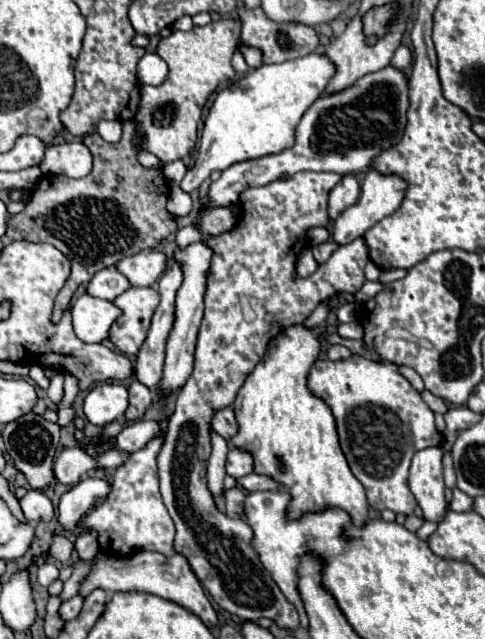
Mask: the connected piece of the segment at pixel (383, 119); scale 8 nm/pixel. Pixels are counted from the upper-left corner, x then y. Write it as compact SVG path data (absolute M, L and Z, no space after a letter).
M390 65L384 67L382 71L376 71L374 75L364 75L362 79L358 79L358 83L354 83L354 87L350 87L350 91L340 91L338 95L326 95L326 99L322 99L322 97L316 99L310 105L310 109L304 113L304 117L296 129L294 147L290 147L278 155L266 155L262 159L234 163L226 171L222 171L218 181L210 183L206 203L202 203L200 209L196 211L194 225L198 223L198 213L204 207L206 209L228 207L228 205L236 203L240 193L250 187L268 185L278 179L288 179L300 171L332 171L332 173L340 173L340 175L370 171L370 163L372 163L374 155L378 155L378 151L390 149L394 143L398 143L398 139L402 139L402 131L406 127L406 111L408 111L408 79L402 71L398 71L396 67L390 67Z

